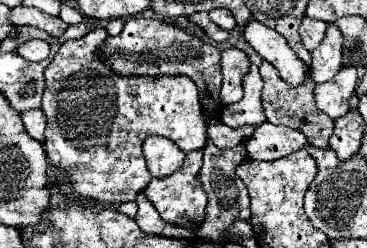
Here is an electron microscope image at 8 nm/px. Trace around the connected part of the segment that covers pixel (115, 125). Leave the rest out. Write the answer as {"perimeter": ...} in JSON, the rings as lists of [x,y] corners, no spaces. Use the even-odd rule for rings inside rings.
{"perimeter":[[[103,27],[93,29],[81,39],[65,41],[55,53],[53,61],[45,69],[45,95],[43,95],[43,113],[47,117],[45,129],[45,153],[53,167],[63,171],[69,181],[69,189],[103,205],[119,205],[125,201],[135,201],[137,193],[147,187],[151,173],[145,165],[141,145],[149,135],[163,135],[177,143],[185,153],[205,147],[207,123],[201,117],[199,91],[187,75],[169,75],[169,77],[137,77],[137,75],[119,75],[103,59],[103,43],[109,33]]]}

